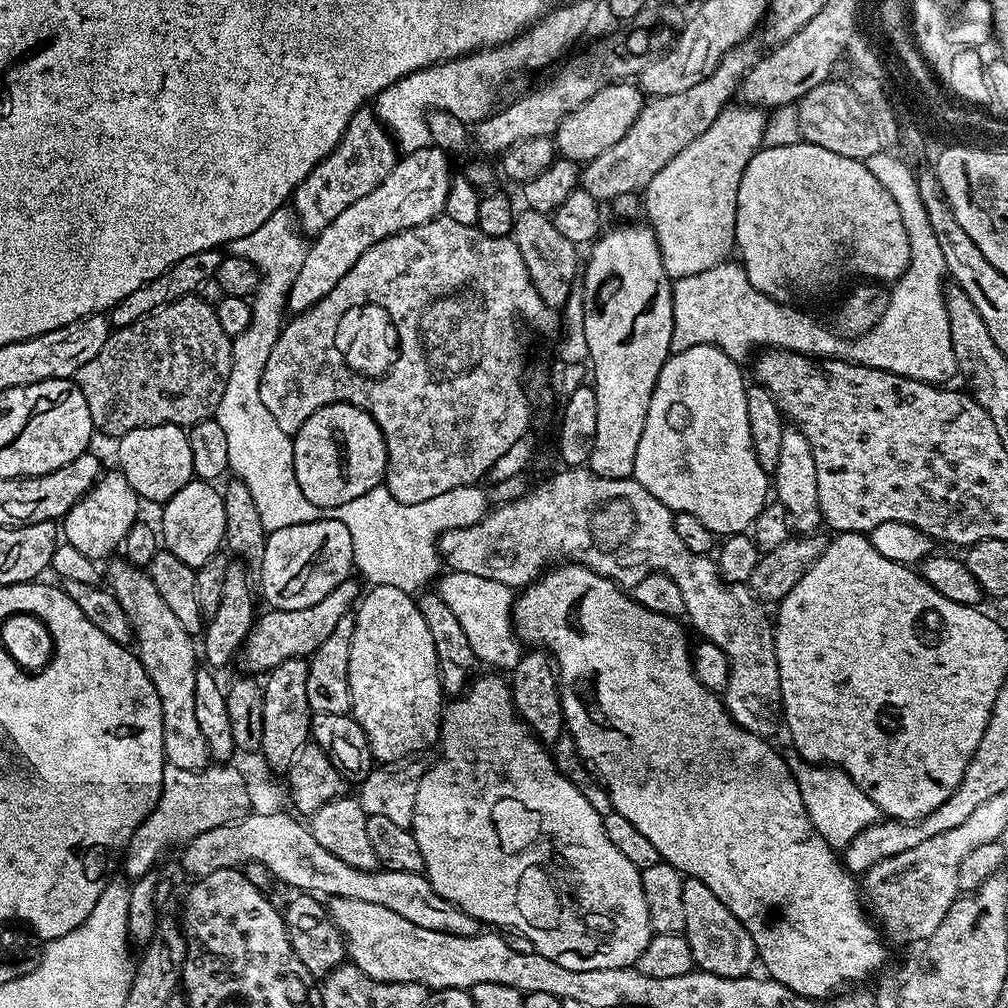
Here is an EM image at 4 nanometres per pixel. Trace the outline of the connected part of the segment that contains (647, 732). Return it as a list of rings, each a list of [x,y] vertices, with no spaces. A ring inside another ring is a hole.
[[[560,562],[549,567],[539,580],[535,580],[515,597],[512,622],[516,625],[516,636],[521,645],[532,650],[543,650],[552,657],[560,681],[560,701],[567,735],[574,738],[585,761],[591,762],[594,768],[596,763],[595,771],[606,781],[614,811],[622,814],[622,818],[627,818],[652,843],[663,863],[674,866],[685,877],[701,880],[703,884],[710,886],[710,890],[714,890],[722,906],[726,906],[726,910],[730,910],[730,914],[734,914],[734,918],[738,918],[742,926],[746,926],[750,938],[754,938],[759,963],[764,963],[764,968],[768,971],[765,973],[771,979],[794,990],[800,996],[820,1002],[839,993],[845,986],[864,982],[867,976],[874,975],[883,966],[885,941],[877,925],[866,915],[857,877],[844,867],[844,861],[838,852],[829,846],[826,839],[814,828],[787,759],[783,755],[779,756],[768,745],[771,743],[765,737],[739,728],[728,715],[723,699],[717,693],[706,690],[706,686],[702,686],[692,669],[692,648],[690,643],[688,644],[687,634],[684,633],[685,625],[677,617],[654,614],[654,610],[646,610],[646,606],[632,599],[631,595],[613,580],[608,580],[584,564]]]

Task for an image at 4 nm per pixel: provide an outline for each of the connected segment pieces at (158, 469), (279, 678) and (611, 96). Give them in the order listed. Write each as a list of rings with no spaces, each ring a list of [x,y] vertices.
[[[177,424],[146,426],[138,430],[130,430],[126,435],[119,437],[118,444],[120,444],[119,471],[123,472],[141,501],[168,500],[194,478],[188,434]]]
[[[286,658],[286,662],[278,662],[263,681],[264,701],[262,702],[262,746],[259,752],[264,756],[273,773],[287,773],[288,767],[294,762],[296,755],[305,744],[309,743],[312,730],[312,711],[310,702],[306,702],[306,674],[308,660],[305,658]]]
[[[617,82],[607,84],[590,102],[582,102],[578,110],[566,114],[566,118],[558,126],[554,133],[554,139],[559,155],[565,160],[574,160],[577,162],[587,162],[598,158],[602,150],[610,150],[614,142],[622,139],[622,134],[634,126],[634,118],[644,108],[646,97],[639,87],[632,82]]]

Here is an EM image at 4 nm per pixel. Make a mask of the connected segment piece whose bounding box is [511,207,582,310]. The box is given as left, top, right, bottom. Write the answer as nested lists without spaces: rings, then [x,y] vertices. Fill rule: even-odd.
[[[525,207],[524,212],[517,211],[512,222],[512,239],[516,241],[518,250],[522,250],[522,262],[526,262],[526,270],[546,306],[553,310],[560,310],[560,307],[572,296],[572,283],[577,283],[578,269],[582,260],[576,257],[577,245],[571,244],[562,233],[554,227],[551,215],[547,212],[536,212],[533,208]]]

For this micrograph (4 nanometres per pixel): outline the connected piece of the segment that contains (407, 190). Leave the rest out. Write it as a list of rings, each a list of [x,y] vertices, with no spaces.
[[[416,146],[409,156],[401,155],[397,159],[394,170],[382,180],[382,182],[370,194],[363,198],[358,198],[357,202],[351,203],[346,210],[342,210],[329,226],[321,230],[309,245],[306,260],[302,270],[294,280],[294,286],[290,288],[287,296],[287,309],[291,313],[304,312],[312,308],[321,298],[325,297],[345,277],[350,267],[354,266],[358,258],[378,242],[398,234],[402,230],[410,230],[414,226],[422,226],[426,222],[436,219],[444,212],[447,195],[450,194],[451,184],[454,179],[452,164],[449,153],[435,146]]]

